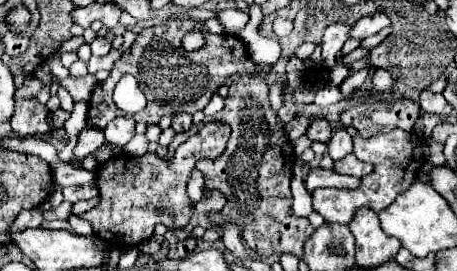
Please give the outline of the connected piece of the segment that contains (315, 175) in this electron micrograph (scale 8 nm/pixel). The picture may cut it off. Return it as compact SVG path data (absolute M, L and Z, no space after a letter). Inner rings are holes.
M311 168L307 178L305 178L305 188L309 192L313 192L319 186L335 186L335 188L357 188L357 178L353 176L343 176L337 174L333 170L325 170L325 168Z

